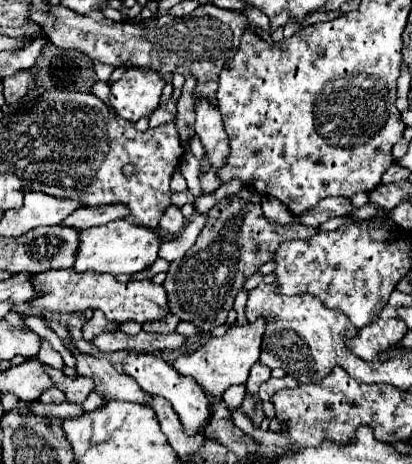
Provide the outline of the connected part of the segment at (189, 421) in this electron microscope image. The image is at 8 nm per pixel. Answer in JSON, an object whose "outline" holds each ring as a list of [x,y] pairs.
{"outline":[[[129,354],[125,358],[123,366],[125,366],[125,374],[133,376],[143,392],[163,396],[165,400],[171,402],[173,410],[177,412],[177,416],[183,424],[185,434],[189,434],[189,436],[201,434],[203,428],[209,424],[209,420],[211,420],[211,400],[207,398],[207,394],[203,394],[203,388],[193,378],[177,374],[177,370],[173,370],[171,364],[167,364],[163,358],[153,356],[153,354],[141,354],[141,356]]]}

